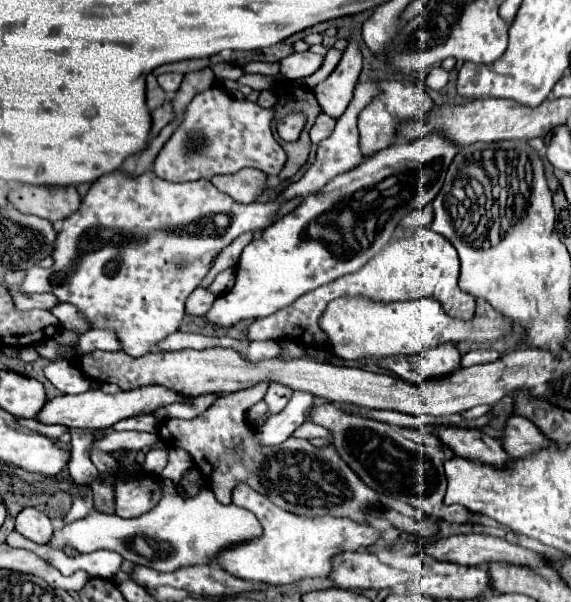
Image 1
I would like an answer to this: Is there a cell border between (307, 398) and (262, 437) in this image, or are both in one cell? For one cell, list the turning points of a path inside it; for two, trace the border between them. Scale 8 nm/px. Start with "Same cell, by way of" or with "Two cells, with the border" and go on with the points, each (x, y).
Same cell, by way of (286, 422)

